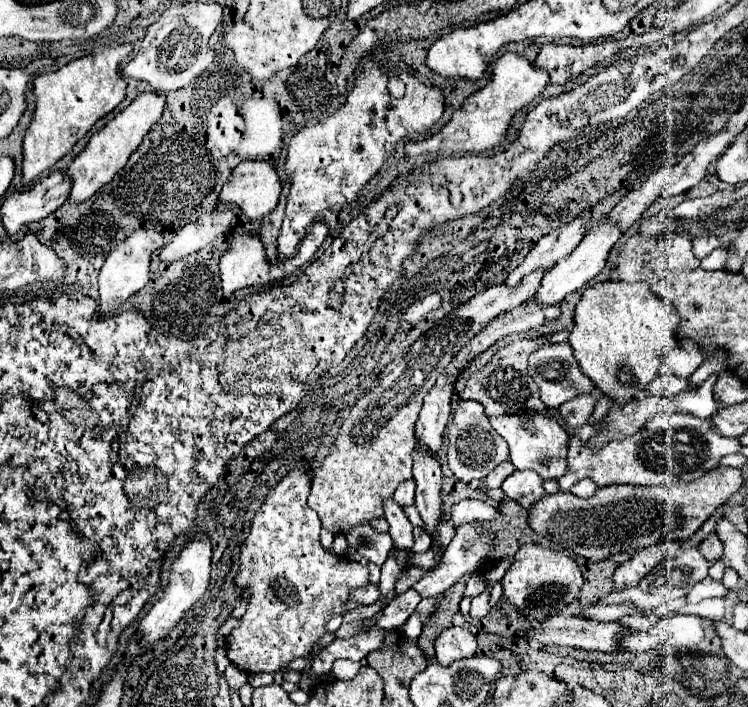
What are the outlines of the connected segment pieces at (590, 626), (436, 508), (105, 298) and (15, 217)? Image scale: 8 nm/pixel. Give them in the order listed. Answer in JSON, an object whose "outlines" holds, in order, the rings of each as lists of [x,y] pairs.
{"outlines":[[[[552,616],[542,622],[540,630],[528,630],[526,638],[540,644],[558,644],[558,646],[576,646],[584,650],[616,652],[618,642],[616,634],[622,634],[626,628],[616,622],[594,622],[580,616]]],[[[418,442],[414,444],[412,458],[414,458],[414,480],[416,480],[416,510],[424,518],[428,532],[434,532],[434,526],[440,522],[442,514],[440,460],[438,456],[432,456],[428,448],[420,448]]],[[[138,228],[136,232],[132,232],[122,244],[118,244],[116,250],[112,250],[100,270],[100,276],[98,276],[98,286],[100,286],[100,311],[99,316],[104,314],[110,314],[114,312],[116,308],[120,308],[134,292],[142,290],[150,276],[150,256],[156,248],[162,246],[162,236],[160,232],[156,230],[144,230],[144,228]]],[[[66,170],[52,172],[30,190],[12,192],[2,204],[2,222],[8,236],[14,236],[24,224],[38,222],[60,208],[72,190]]]]}

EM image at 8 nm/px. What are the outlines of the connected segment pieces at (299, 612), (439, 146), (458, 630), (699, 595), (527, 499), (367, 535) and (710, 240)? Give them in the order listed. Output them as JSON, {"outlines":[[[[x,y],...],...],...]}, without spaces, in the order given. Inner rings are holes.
{"outlines":[[[[302,464],[298,468],[292,468],[274,488],[268,490],[260,510],[252,518],[250,534],[244,540],[244,546],[240,548],[240,570],[234,578],[234,586],[242,592],[248,592],[248,606],[244,616],[240,618],[240,626],[230,632],[226,654],[230,662],[246,674],[274,674],[290,660],[306,656],[320,640],[320,636],[326,634],[324,624],[332,616],[342,614],[344,604],[350,600],[350,592],[358,586],[368,584],[366,566],[362,566],[360,562],[350,562],[346,558],[332,556],[322,548],[318,538],[318,530],[322,528],[320,518],[306,504],[310,486],[310,466]]],[[[506,52],[500,56],[492,66],[492,78],[490,82],[468,96],[462,106],[452,114],[450,122],[436,134],[424,140],[414,140],[406,144],[408,156],[438,152],[438,154],[450,154],[450,152],[486,152],[500,144],[504,140],[504,134],[512,122],[512,116],[524,108],[526,104],[534,102],[544,86],[548,84],[548,72],[544,68],[536,68],[530,60],[526,60],[520,54]]],[[[450,626],[440,632],[434,640],[436,660],[442,666],[448,666],[454,660],[470,658],[476,652],[476,638],[466,626]]],[[[708,576],[708,578],[704,578],[702,582],[694,584],[686,598],[688,598],[690,604],[698,604],[698,602],[702,602],[702,600],[706,600],[706,598],[716,598],[716,596],[724,598],[726,592],[728,592],[728,590],[724,588],[722,582],[716,582],[716,580],[712,580],[712,578]]],[[[514,470],[502,482],[502,490],[508,498],[518,502],[526,510],[546,494],[542,488],[542,478],[532,470]]],[[[356,524],[344,532],[348,544],[356,544],[358,554],[376,566],[382,566],[392,550],[392,538],[388,532],[376,532],[370,524]]],[[[702,236],[702,238],[692,240],[692,252],[698,260],[706,258],[716,248],[720,248],[720,240],[716,236]]]]}

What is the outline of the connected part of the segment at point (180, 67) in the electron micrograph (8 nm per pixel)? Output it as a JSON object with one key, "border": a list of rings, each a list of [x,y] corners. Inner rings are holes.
{"border":[[[186,2],[164,10],[162,18],[158,18],[152,26],[146,28],[146,36],[140,44],[138,54],[126,64],[126,76],[146,80],[156,92],[162,94],[190,84],[192,78],[202,72],[216,56],[216,52],[208,46],[208,40],[220,22],[220,4]]]}

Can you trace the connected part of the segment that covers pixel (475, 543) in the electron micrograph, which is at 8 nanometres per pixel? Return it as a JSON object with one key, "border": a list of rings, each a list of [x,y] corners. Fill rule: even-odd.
{"border":[[[470,522],[470,524],[462,524],[460,528],[456,528],[456,536],[452,538],[452,542],[448,544],[448,548],[444,550],[444,558],[442,562],[436,566],[436,570],[428,570],[424,572],[424,576],[414,582],[412,590],[416,590],[420,594],[420,598],[434,598],[434,596],[440,596],[444,594],[450,586],[454,586],[460,576],[468,574],[468,572],[474,572],[482,566],[482,562],[486,560],[486,556],[490,554],[492,550],[492,542],[490,542],[490,536],[486,534],[486,530],[480,526],[480,522]]]}

